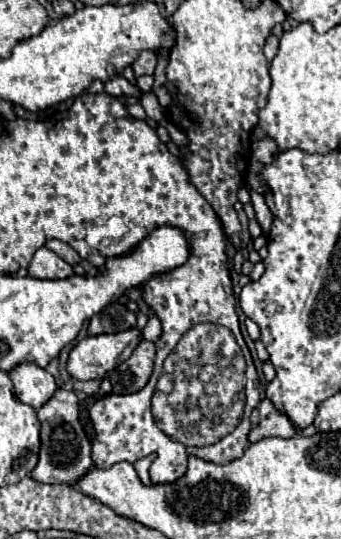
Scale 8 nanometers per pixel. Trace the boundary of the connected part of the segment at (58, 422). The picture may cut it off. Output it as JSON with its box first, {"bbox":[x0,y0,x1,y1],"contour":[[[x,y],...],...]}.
{"bbox":[32,389,92,485],"contour":[[[56,389],[52,399],[38,409],[38,419],[42,423],[40,431],[42,447],[38,465],[32,471],[32,479],[40,483],[68,483],[68,485],[76,483],[92,467],[92,459],[90,459],[90,441],[86,439],[86,433],[78,419],[78,399],[74,391]]]}

